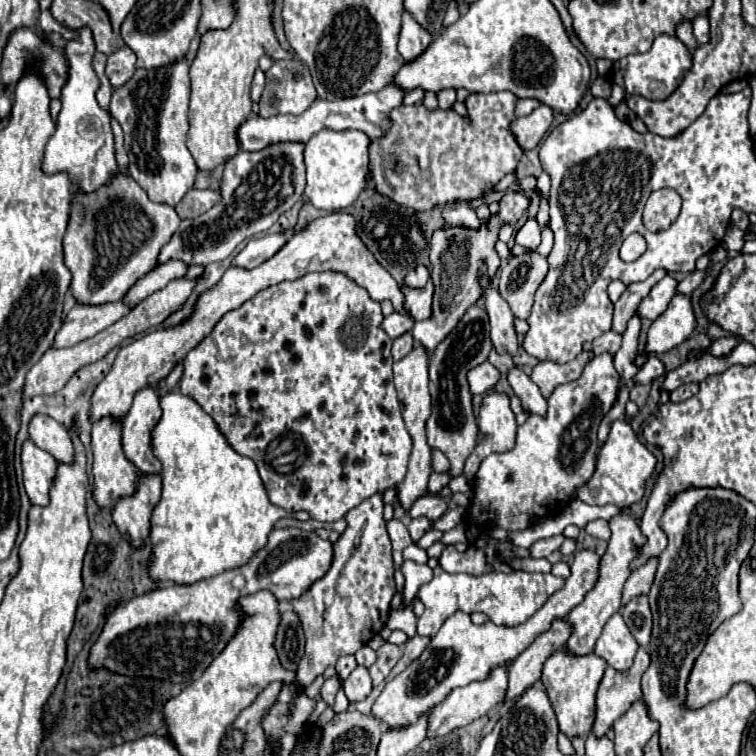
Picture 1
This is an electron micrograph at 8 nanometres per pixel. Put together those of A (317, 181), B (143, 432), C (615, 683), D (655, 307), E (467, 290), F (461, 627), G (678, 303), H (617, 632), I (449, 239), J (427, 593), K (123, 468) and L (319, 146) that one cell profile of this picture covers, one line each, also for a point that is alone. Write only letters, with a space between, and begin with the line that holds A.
A L
B
C
D
E I
F
G
H
J
K

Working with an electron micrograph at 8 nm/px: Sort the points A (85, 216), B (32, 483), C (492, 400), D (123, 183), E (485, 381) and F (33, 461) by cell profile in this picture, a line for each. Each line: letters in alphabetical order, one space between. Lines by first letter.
A D
B F
C
E

